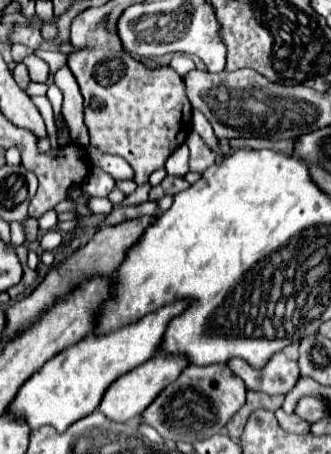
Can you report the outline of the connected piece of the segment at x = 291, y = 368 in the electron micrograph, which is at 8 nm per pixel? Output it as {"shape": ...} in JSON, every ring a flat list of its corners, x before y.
{"shape":[[283,352,274,354,262,369,254,369,252,365,248,365,244,359,238,359,238,357,230,359,228,367,234,371,234,375,238,375,246,383,246,389,264,391,268,395,288,395,299,376,297,362,289,360]]}

